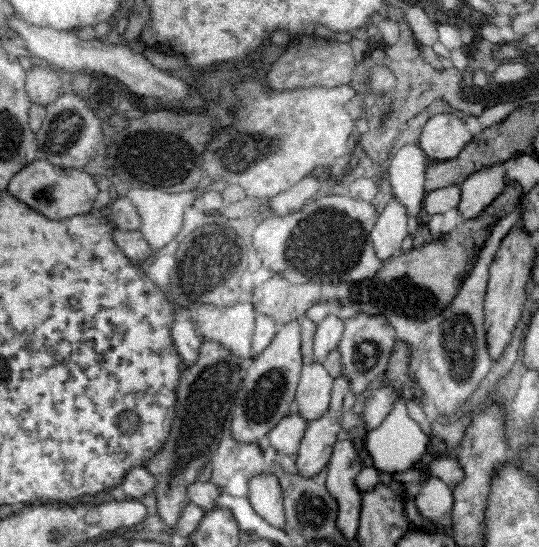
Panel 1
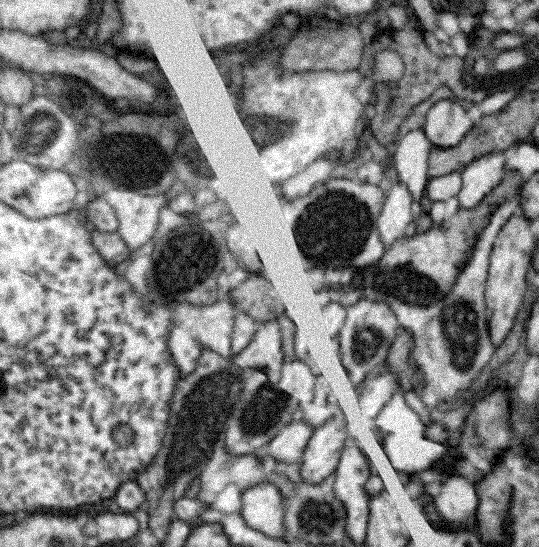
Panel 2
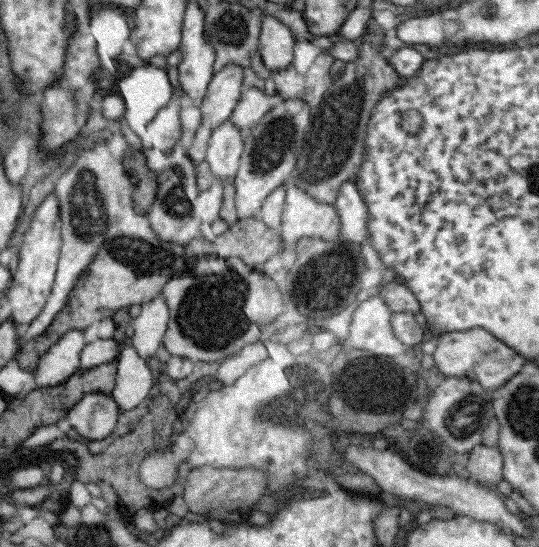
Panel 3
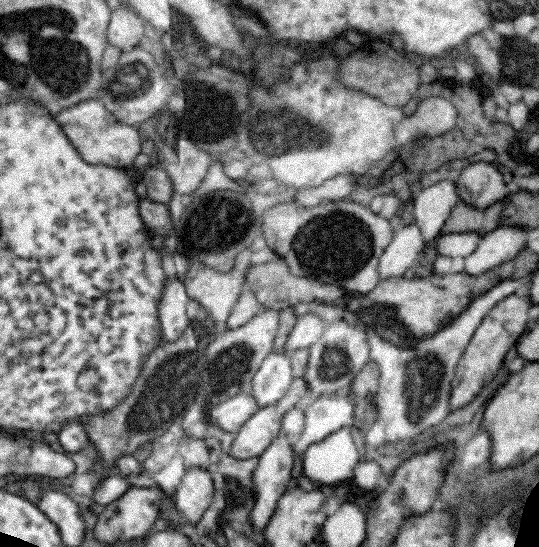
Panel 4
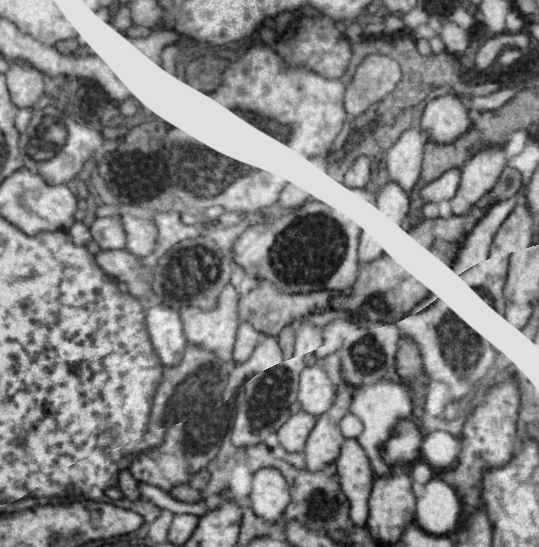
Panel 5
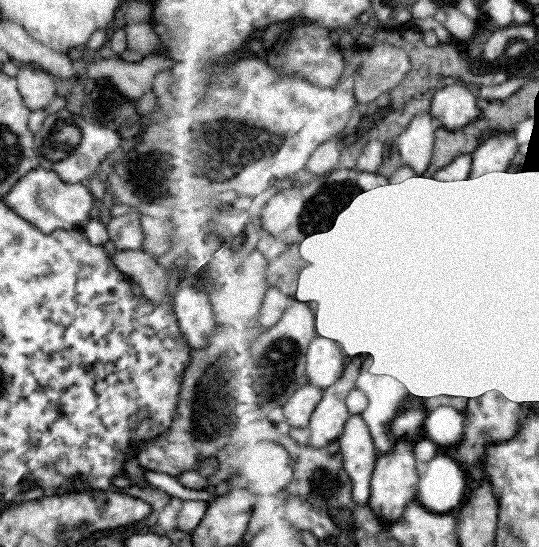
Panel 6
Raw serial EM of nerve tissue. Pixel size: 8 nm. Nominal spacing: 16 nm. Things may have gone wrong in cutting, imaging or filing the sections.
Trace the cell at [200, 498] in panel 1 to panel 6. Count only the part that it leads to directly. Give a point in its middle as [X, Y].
[192, 480]

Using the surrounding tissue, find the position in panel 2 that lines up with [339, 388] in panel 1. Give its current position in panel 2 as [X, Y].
[322, 386]

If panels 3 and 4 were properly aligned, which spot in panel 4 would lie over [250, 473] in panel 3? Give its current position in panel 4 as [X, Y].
[349, 85]

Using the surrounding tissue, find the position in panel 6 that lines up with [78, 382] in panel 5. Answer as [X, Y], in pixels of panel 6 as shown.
[92, 383]

